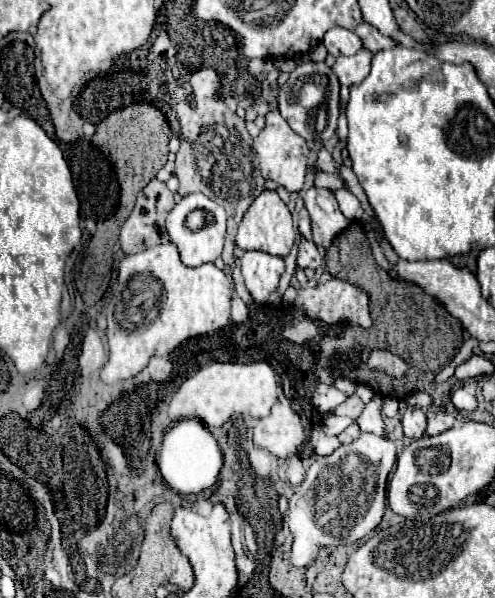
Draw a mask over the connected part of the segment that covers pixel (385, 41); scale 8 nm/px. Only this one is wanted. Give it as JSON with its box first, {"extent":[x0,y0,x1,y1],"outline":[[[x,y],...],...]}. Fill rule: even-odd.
{"extent":[353,22,395,54],"outline":[[[361,22],[357,28],[353,28],[353,32],[361,38],[363,46],[367,50],[371,50],[373,54],[379,52],[379,50],[387,50],[387,48],[393,48],[395,46],[395,40],[389,38],[389,36],[383,36],[377,28],[369,26],[367,22]]]}

